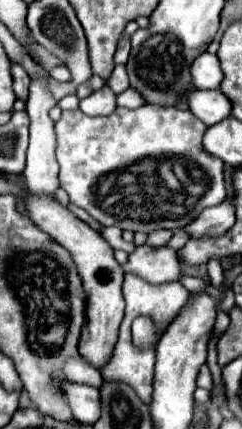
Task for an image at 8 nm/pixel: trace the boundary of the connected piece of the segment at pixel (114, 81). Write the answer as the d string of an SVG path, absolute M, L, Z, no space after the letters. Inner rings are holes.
M117 65L117 67L113 69L111 77L107 79L107 87L109 87L109 89L115 93L115 95L123 93L123 91L129 87L129 79L127 79L125 65Z

